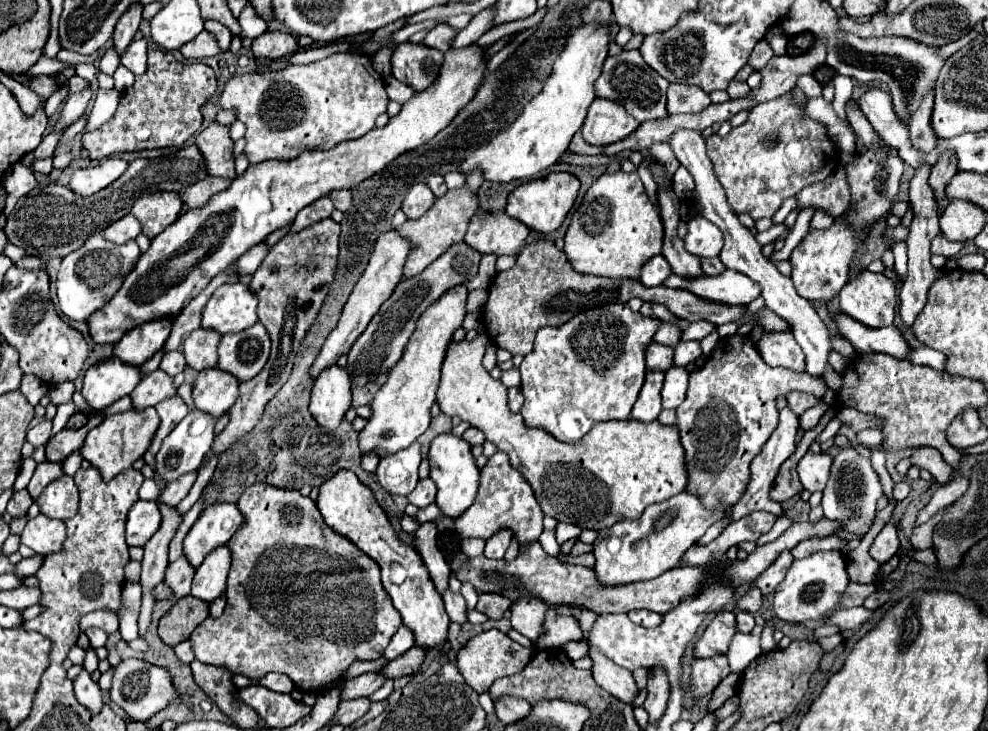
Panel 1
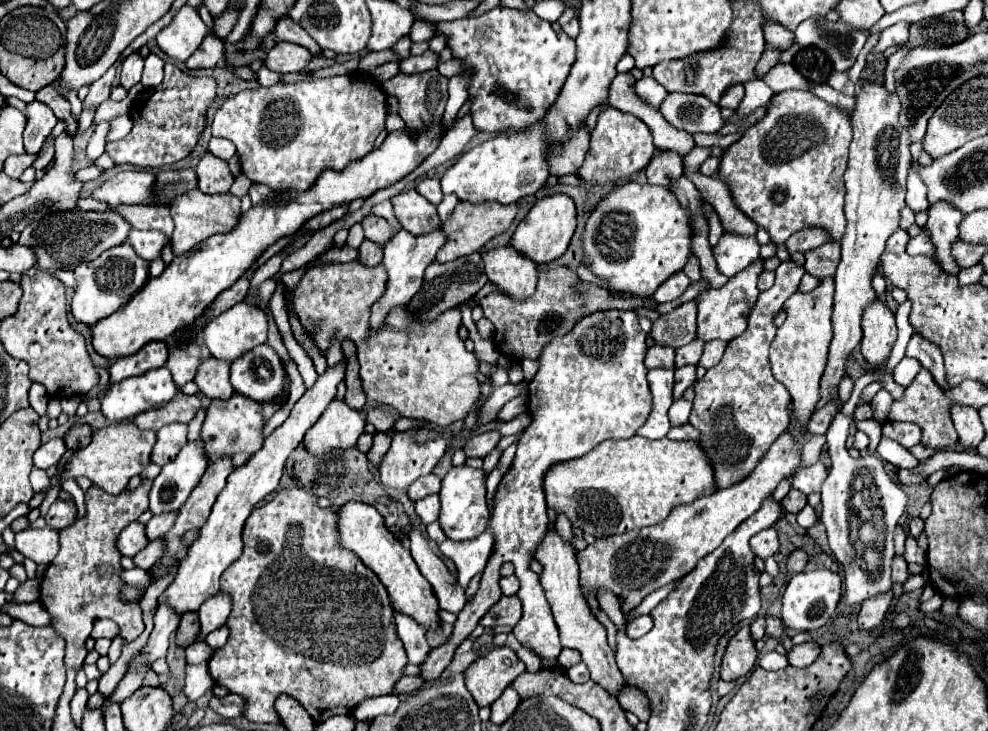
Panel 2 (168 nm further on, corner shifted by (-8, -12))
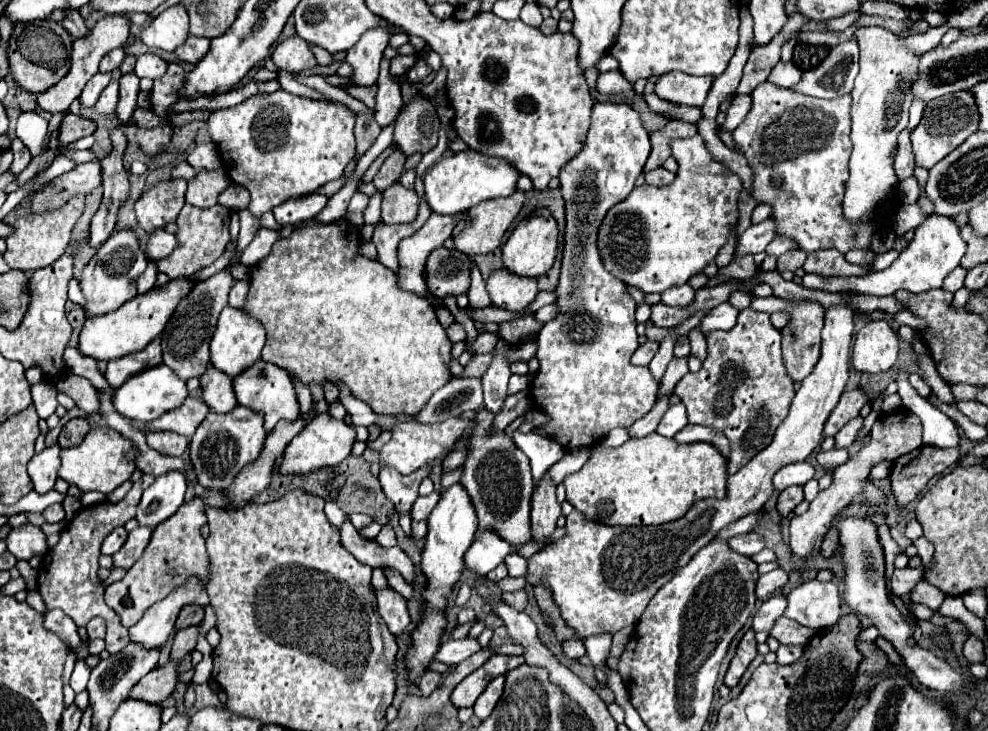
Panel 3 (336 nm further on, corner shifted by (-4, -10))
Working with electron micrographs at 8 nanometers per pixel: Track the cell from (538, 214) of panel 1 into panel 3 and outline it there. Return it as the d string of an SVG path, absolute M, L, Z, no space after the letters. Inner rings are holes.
M537 210L533 216L527 218L527 222L519 222L517 228L511 232L509 240L503 246L503 266L515 274L525 278L539 278L543 276L555 260L557 254L557 222L553 220L549 210Z

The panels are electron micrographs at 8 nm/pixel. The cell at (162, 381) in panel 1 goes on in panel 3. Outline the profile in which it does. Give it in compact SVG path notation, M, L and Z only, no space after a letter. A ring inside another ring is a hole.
M187 398L187 402L179 410L171 410L171 414L163 414L163 418L149 422L149 428L153 432L171 430L191 438L197 426L205 420L207 412L209 412L209 406L201 398Z

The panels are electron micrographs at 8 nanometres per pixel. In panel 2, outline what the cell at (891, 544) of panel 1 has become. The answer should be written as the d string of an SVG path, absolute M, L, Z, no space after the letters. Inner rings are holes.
M895 556L893 564L891 564L891 578L893 578L893 582L903 584L907 580L907 576L909 576L909 572L907 572L905 558L903 556Z

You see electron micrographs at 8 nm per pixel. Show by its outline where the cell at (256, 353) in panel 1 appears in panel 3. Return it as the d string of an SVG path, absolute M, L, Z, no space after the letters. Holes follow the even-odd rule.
M259 360L255 366L251 366L251 370L245 370L239 378L233 378L233 388L235 388L237 402L241 406L247 406L249 410L255 410L255 412L259 412L263 416L267 434L275 428L275 424L279 420L293 422L301 414L291 378L287 378L287 374L283 374L283 370L279 370L277 366L271 366L271 364L263 362L263 360Z

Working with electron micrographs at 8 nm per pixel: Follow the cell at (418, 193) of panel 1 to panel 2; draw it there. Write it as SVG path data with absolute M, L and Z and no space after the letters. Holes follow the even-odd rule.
M407 190L391 198L397 220L413 236L423 236L441 226L437 208L425 200L417 190Z

